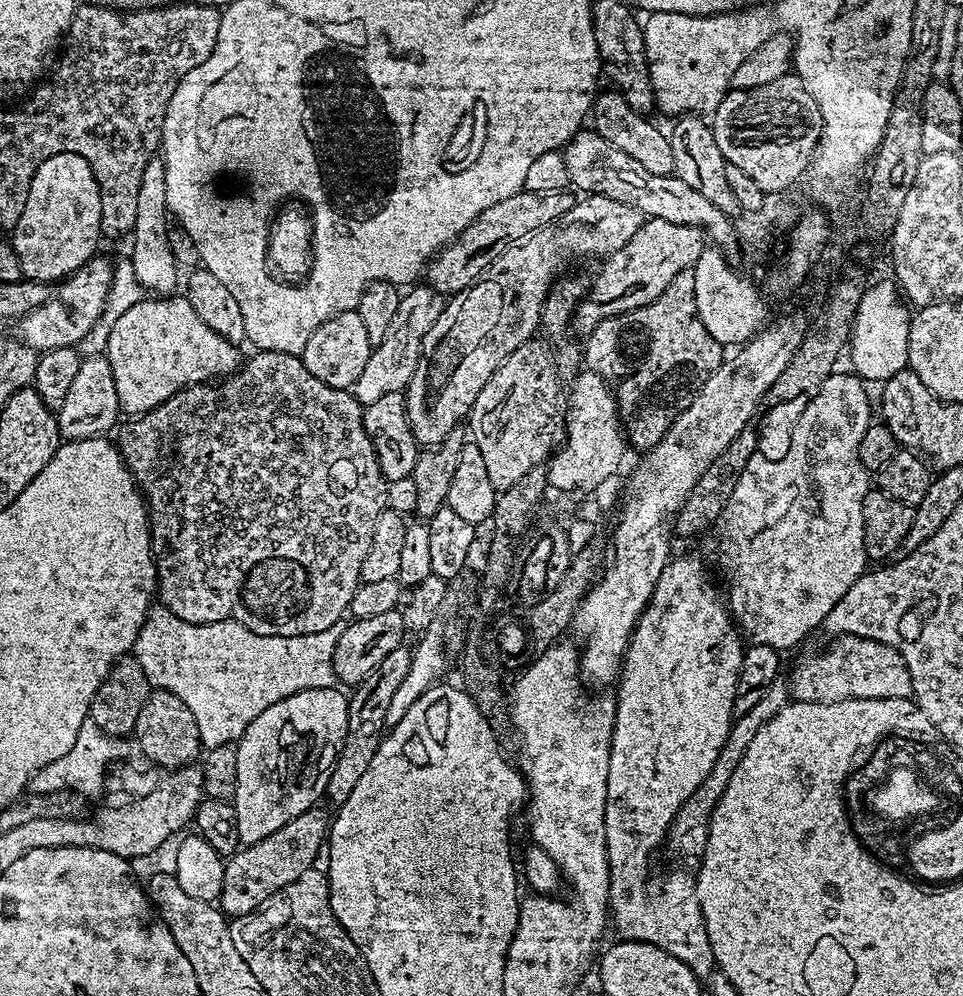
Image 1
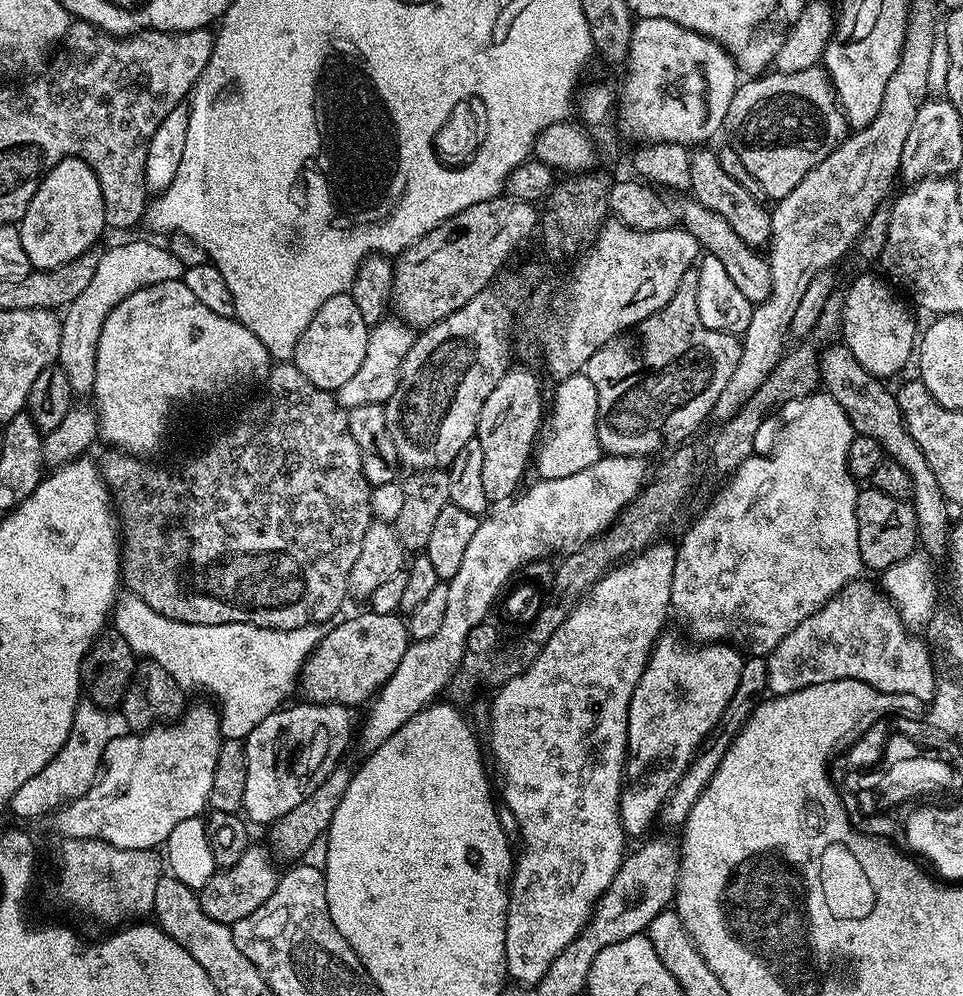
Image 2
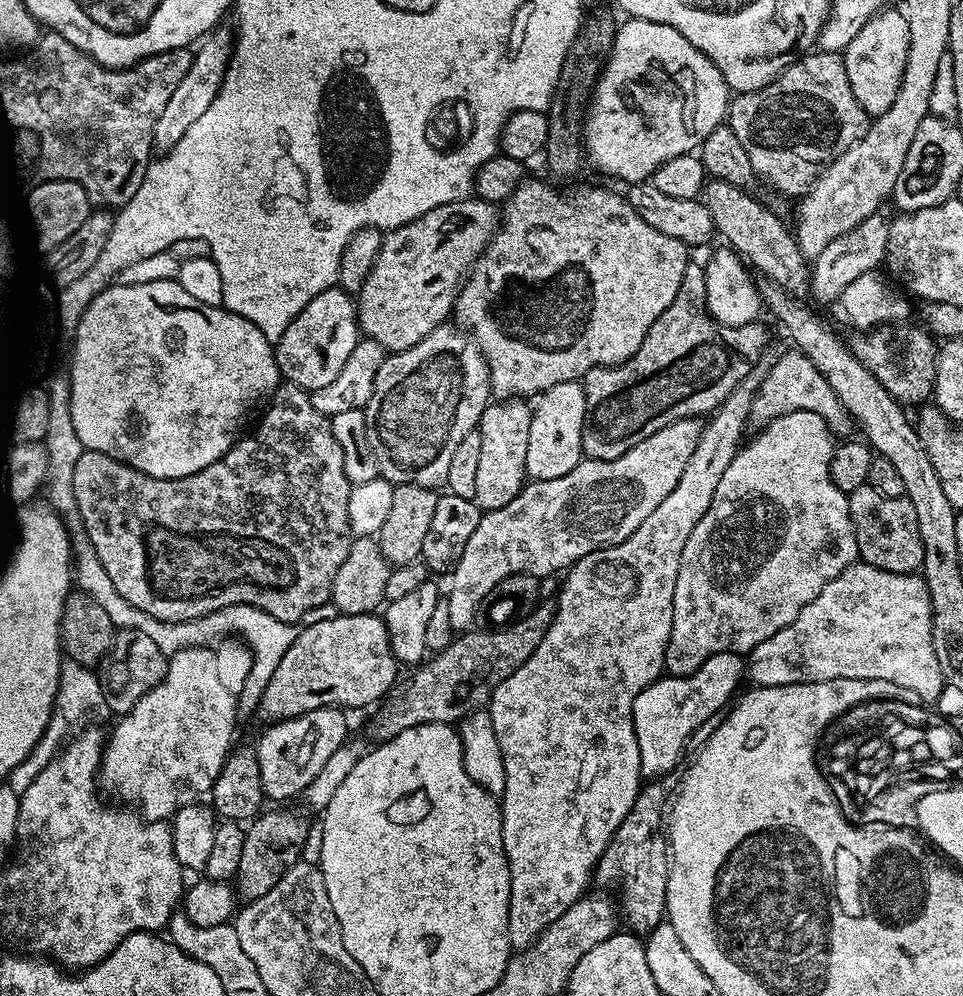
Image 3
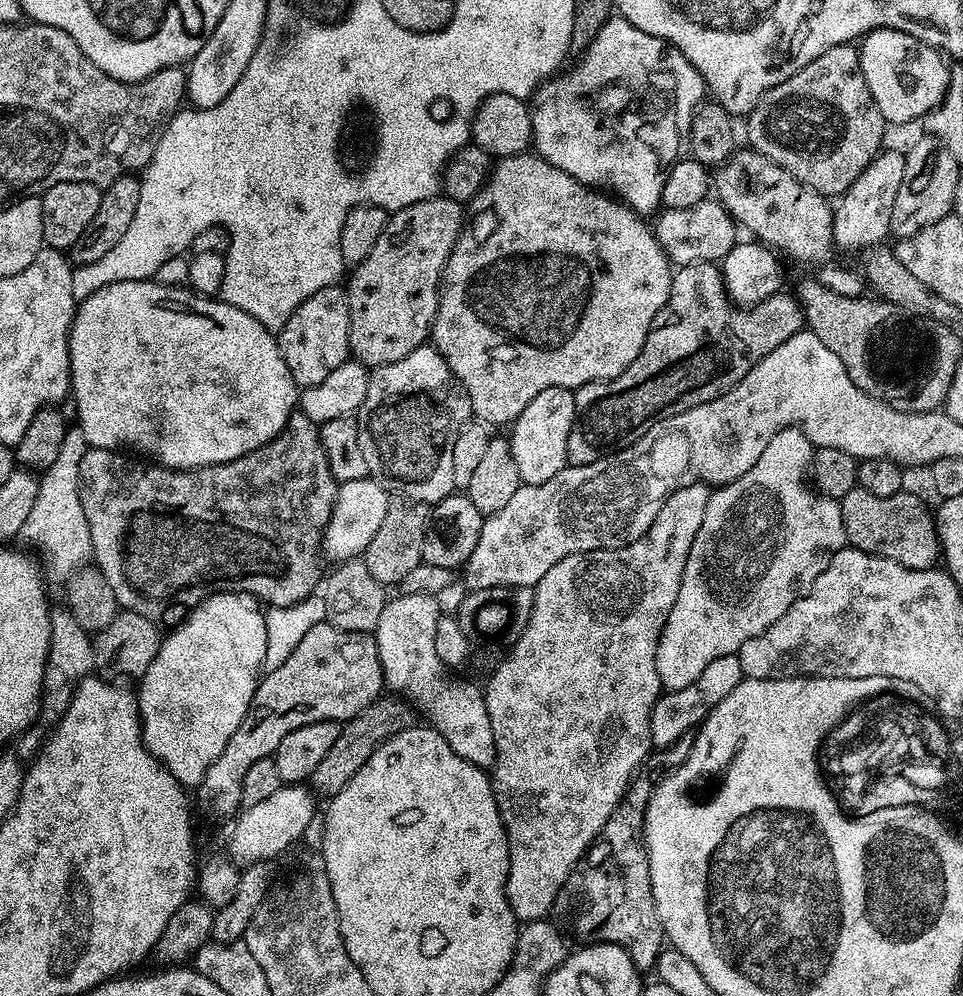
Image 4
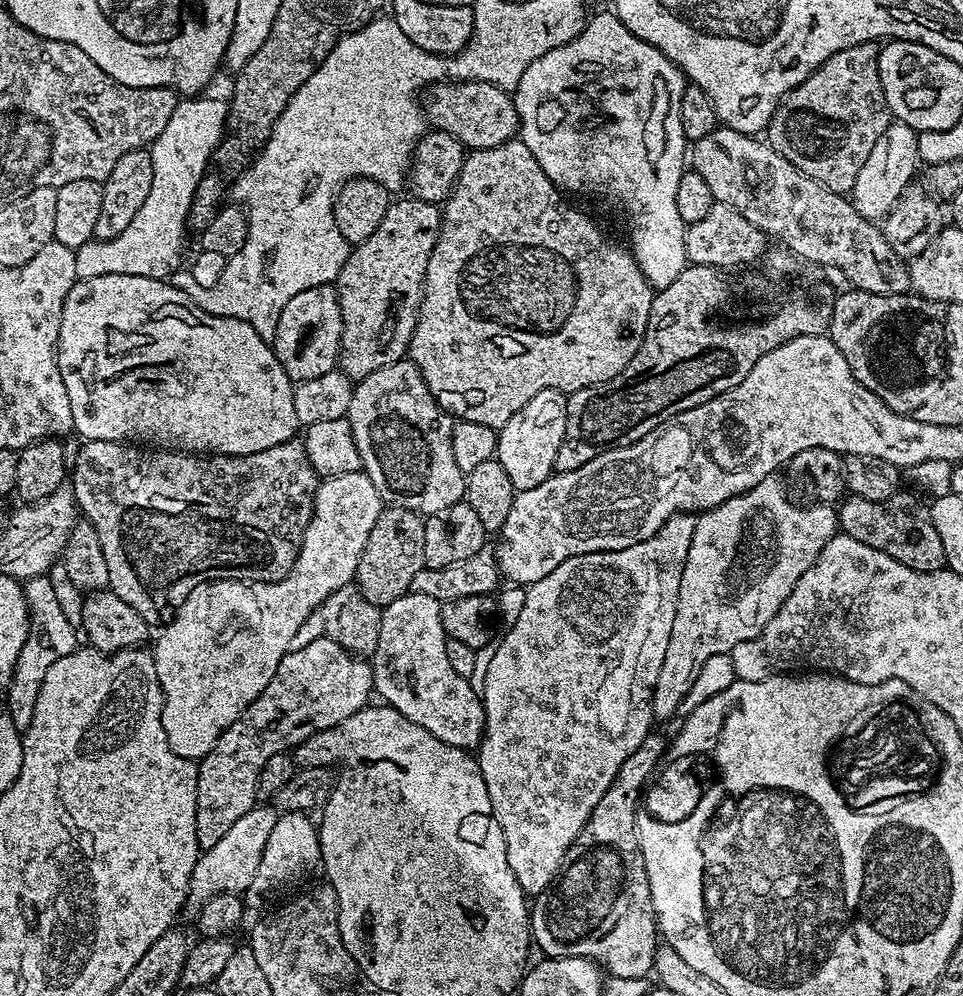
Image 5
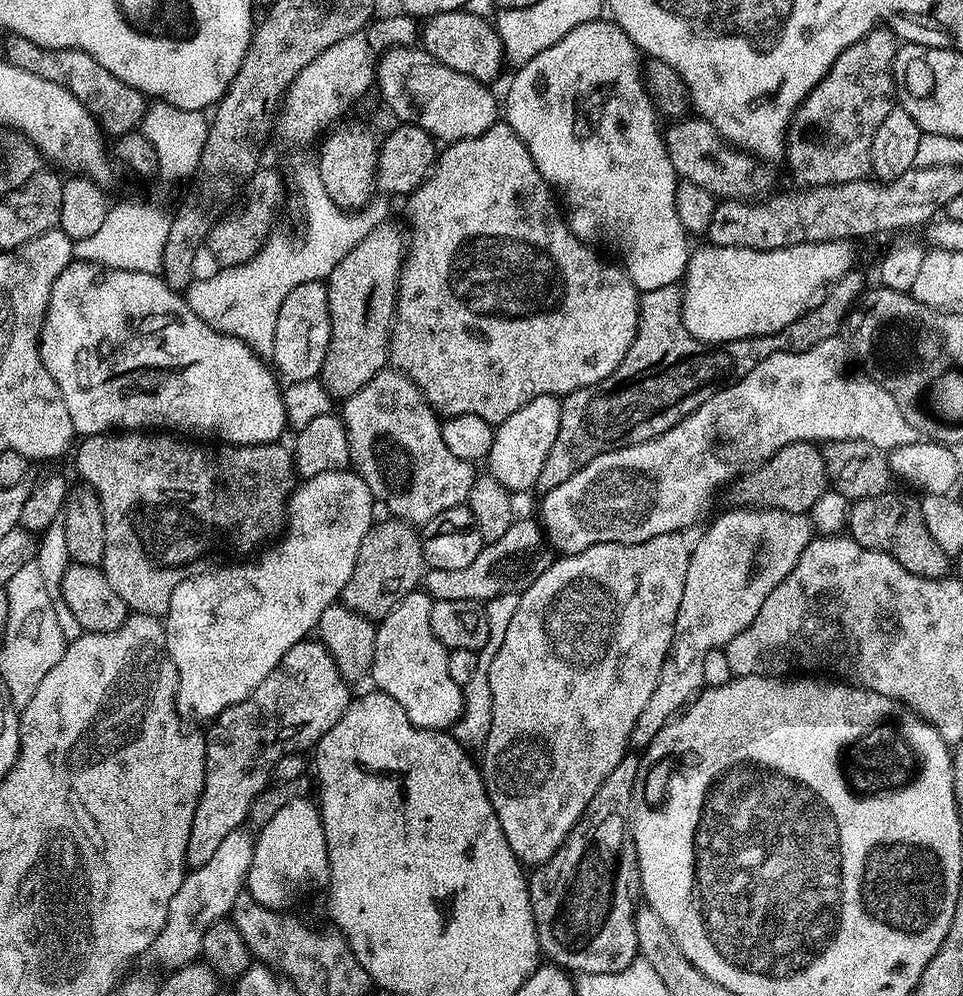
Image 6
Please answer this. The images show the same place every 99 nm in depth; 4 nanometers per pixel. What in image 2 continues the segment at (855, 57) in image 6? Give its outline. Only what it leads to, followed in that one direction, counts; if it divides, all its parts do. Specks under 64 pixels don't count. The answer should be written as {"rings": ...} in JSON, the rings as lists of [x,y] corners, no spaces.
{"rings":[[[823,67],[793,72],[772,70],[745,81],[730,98],[723,131],[728,132],[727,143],[742,158],[746,170],[754,174],[767,199],[775,202],[786,198],[814,166],[840,145],[846,135],[846,121]]]}

